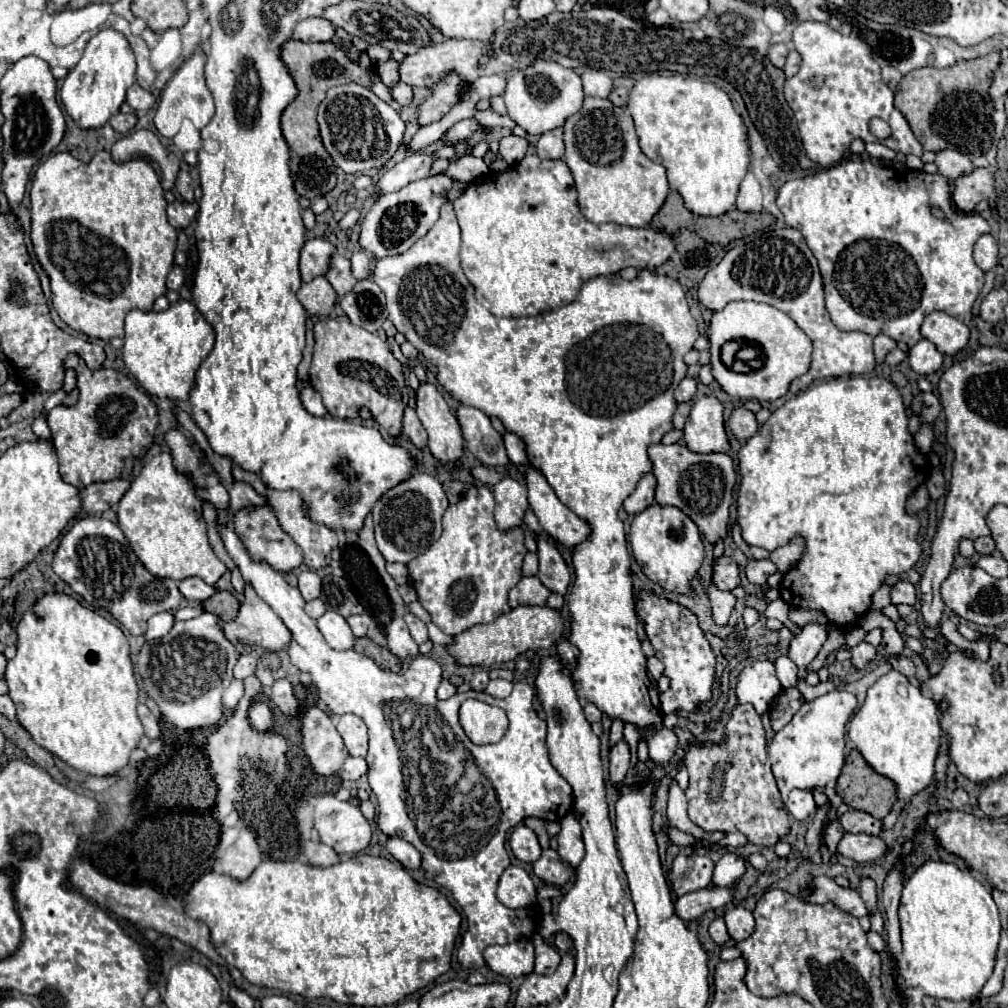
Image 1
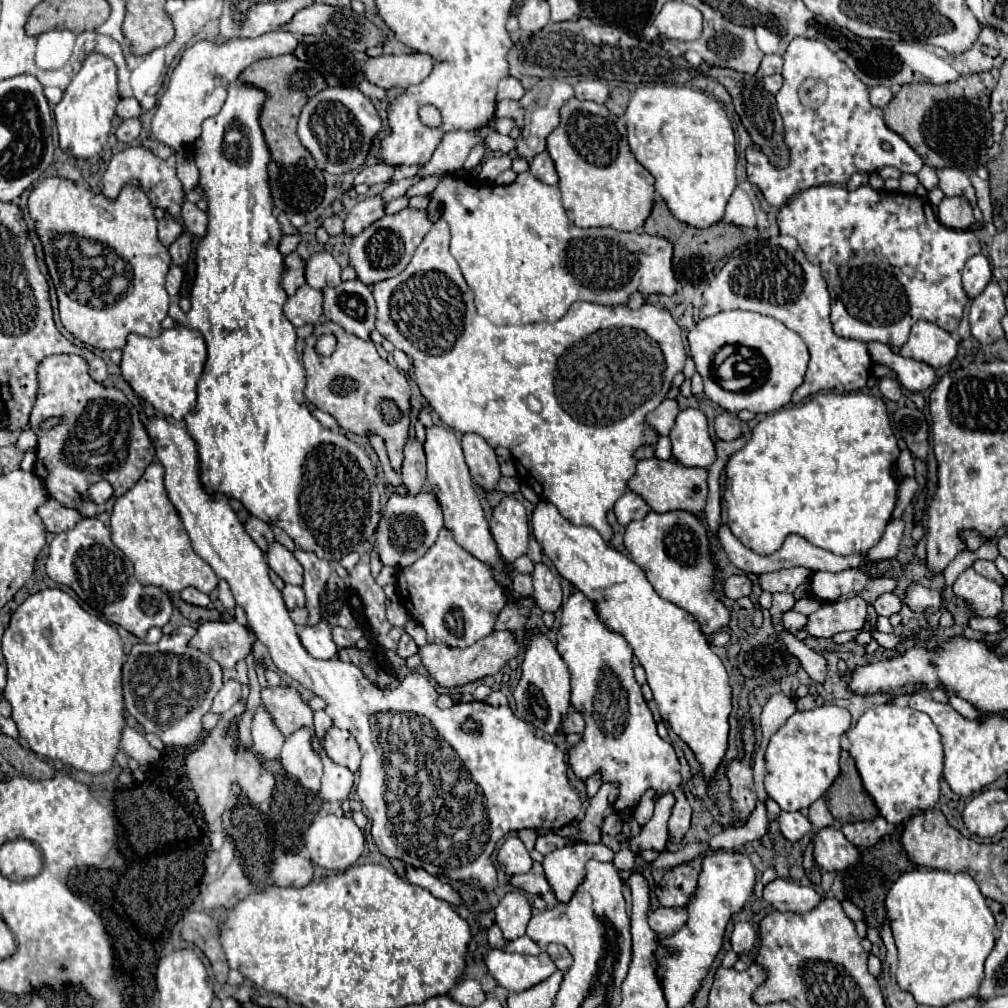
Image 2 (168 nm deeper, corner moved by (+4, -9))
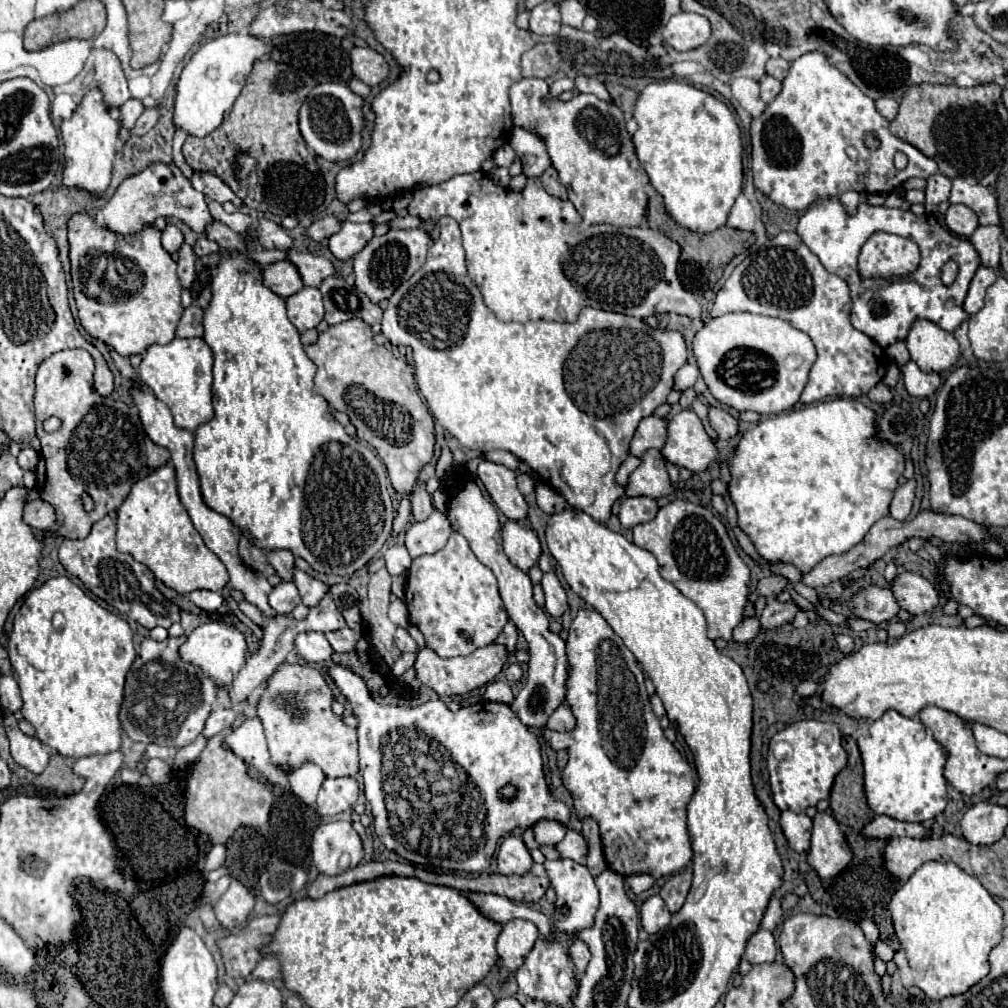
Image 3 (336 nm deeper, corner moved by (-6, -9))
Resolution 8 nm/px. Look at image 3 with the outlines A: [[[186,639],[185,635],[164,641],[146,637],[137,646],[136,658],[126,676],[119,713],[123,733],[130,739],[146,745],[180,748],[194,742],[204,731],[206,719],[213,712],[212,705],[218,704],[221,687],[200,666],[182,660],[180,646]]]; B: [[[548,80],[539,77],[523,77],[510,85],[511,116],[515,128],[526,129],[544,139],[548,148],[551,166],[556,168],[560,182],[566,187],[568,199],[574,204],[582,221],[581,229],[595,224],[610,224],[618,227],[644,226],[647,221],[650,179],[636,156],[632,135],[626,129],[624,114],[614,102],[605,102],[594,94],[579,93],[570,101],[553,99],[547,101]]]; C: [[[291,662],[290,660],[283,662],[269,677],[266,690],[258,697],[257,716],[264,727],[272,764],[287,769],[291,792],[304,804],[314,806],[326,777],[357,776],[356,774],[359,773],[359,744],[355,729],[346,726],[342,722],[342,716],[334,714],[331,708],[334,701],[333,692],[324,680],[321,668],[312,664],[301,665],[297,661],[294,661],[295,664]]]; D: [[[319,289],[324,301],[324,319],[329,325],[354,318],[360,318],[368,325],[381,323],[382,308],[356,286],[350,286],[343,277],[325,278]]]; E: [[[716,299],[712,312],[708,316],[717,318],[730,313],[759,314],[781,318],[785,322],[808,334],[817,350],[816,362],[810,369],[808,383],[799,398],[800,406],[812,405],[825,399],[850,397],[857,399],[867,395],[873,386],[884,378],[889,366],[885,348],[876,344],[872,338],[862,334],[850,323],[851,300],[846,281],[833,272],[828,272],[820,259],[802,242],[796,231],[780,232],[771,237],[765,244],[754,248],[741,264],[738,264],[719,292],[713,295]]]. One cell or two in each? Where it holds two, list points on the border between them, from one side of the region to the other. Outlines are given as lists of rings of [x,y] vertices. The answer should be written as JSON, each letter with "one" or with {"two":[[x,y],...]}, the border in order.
{"A":"one","B":"one","C":{"two":[[287,769],[295,768],[305,761],[313,761],[326,776]]},"D":"one","E":"one"}

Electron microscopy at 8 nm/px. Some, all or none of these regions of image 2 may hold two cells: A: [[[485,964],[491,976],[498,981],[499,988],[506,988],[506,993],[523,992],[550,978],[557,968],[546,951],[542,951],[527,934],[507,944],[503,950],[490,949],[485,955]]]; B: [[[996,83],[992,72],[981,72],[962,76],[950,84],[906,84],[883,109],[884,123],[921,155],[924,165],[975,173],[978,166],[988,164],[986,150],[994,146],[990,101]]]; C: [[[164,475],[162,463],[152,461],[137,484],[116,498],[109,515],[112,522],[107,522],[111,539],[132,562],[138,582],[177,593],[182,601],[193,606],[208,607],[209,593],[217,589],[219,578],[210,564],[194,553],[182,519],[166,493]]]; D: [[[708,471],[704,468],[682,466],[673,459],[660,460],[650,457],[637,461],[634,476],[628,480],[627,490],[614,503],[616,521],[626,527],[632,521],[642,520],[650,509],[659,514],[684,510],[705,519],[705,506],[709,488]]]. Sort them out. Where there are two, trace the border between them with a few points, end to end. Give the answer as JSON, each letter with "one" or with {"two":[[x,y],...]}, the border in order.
{"A":{"two":[[502,950],[531,954],[538,954],[543,951]]},"B":"one","C":{"two":[[177,593],[184,587],[192,586],[208,594]]},"D":{"two":[[627,489],[637,493],[650,508]]}}

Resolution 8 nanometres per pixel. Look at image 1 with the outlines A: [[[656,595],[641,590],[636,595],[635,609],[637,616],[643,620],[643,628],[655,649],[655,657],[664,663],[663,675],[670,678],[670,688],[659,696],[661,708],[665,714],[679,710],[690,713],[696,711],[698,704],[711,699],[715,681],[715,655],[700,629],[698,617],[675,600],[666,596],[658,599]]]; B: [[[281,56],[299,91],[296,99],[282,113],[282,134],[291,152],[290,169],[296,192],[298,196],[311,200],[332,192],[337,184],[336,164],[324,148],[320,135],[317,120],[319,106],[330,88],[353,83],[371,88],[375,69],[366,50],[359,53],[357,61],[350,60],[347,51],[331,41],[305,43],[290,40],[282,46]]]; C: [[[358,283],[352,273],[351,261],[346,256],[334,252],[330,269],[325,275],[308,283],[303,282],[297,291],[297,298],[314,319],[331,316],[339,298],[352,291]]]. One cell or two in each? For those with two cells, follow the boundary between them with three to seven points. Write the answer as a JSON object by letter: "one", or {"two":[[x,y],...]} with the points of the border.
{"A":"one","B":"one","C":{"two":[[323,275],[331,286],[339,297]]}}

